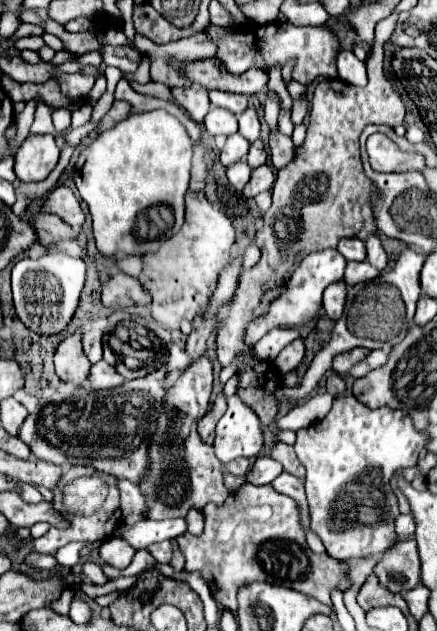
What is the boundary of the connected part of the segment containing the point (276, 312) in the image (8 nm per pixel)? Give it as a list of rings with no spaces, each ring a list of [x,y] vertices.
[[[325,249],[325,251],[307,255],[307,259],[303,259],[303,263],[297,267],[295,275],[291,275],[291,283],[287,285],[287,295],[281,295],[279,299],[275,299],[265,317],[259,317],[253,323],[249,323],[245,343],[255,345],[267,331],[271,331],[275,327],[297,327],[301,323],[317,319],[319,311],[321,311],[321,295],[323,295],[325,287],[343,279],[345,265],[347,265],[347,261],[337,249]]]

